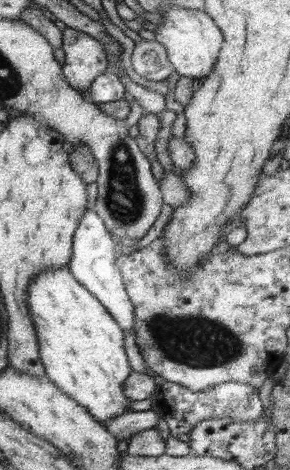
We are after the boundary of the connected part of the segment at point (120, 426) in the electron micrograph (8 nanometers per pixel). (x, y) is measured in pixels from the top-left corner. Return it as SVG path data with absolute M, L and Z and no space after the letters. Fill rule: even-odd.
M132 411L126 412L125 415L114 417L112 421L104 423L106 430L114 435L117 440L130 436L136 436L141 431L156 429L160 417L156 412L149 411Z

